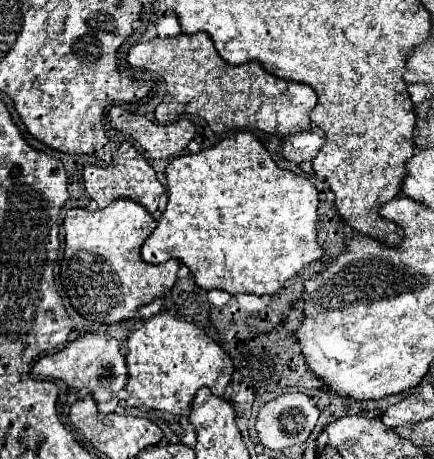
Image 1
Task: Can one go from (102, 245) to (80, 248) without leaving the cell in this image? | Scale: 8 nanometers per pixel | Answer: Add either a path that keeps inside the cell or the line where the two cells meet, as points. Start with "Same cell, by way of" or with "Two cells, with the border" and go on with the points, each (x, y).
Same cell, by way of (92, 241)

